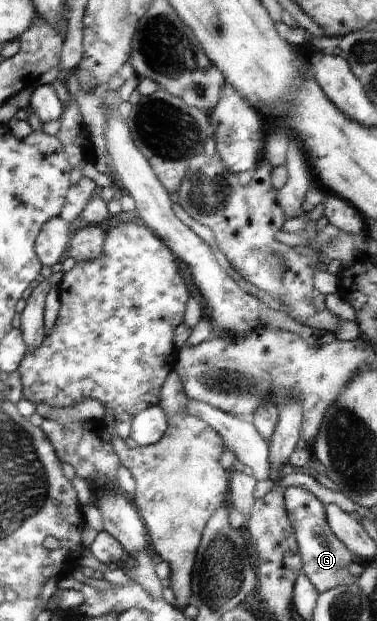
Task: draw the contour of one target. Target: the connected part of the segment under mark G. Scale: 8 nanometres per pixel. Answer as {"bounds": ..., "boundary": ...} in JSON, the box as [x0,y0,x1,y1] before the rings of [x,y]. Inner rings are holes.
{"bounds":[284,486,353,593],"boundary":[[[290,486],[284,489],[284,502],[302,559],[300,574],[312,580],[319,593],[325,593],[338,585],[353,581],[348,568],[353,561],[353,554],[331,531],[326,520],[325,506],[319,499],[300,486]]]}

